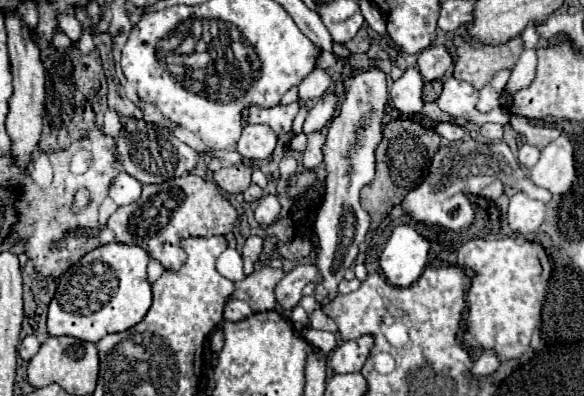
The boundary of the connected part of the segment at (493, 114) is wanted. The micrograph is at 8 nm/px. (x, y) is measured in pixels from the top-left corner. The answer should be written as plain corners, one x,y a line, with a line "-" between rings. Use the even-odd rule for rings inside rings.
448,78
444,82
444,90
436,100
440,110
448,112
452,118
464,118
468,122
478,124
479,127
488,122
503,125
509,121
510,114
501,106
495,108
495,111
491,111
489,117
486,117
476,110
476,102
478,102
478,90
472,88
468,82
462,82
456,78

